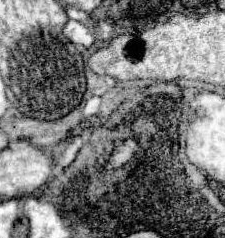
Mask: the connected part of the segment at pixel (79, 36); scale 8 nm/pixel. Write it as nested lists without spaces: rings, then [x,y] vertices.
[[[68,20],[68,22],[64,24],[64,36],[66,36],[72,44],[76,44],[76,46],[86,46],[86,48],[96,42],[94,32],[92,32],[88,26],[84,26],[82,22],[78,22],[78,20]]]

